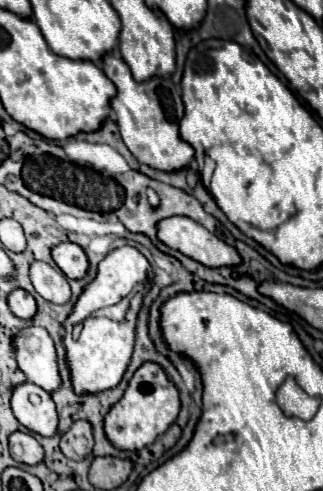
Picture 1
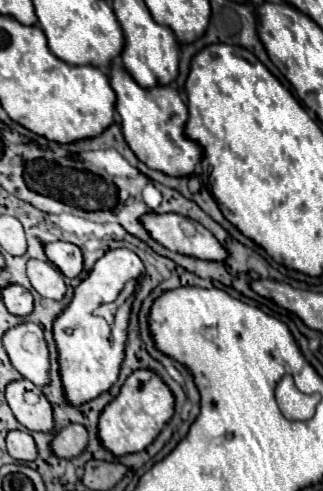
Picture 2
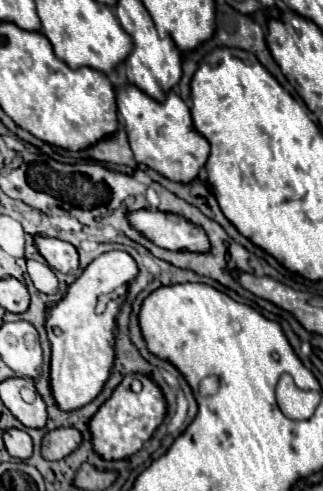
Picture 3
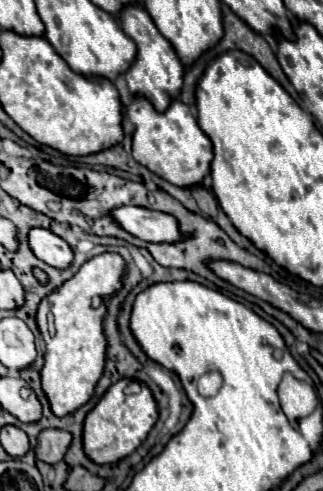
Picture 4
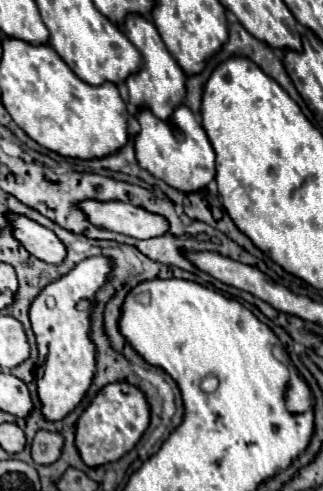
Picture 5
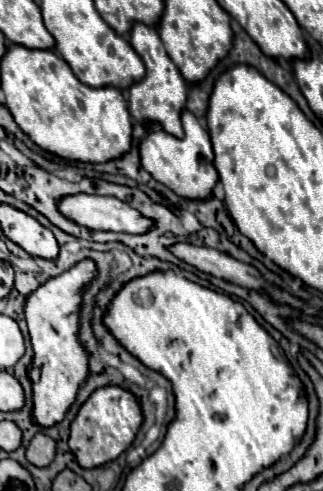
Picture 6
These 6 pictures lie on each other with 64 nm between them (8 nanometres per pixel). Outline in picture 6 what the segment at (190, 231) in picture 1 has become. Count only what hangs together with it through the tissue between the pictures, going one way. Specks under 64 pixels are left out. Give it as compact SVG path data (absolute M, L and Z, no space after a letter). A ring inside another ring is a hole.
M96 194L64 196L58 200L56 208L68 220L86 226L90 230L142 234L152 226L152 220L144 218L126 202L116 200L112 196L96 196Z

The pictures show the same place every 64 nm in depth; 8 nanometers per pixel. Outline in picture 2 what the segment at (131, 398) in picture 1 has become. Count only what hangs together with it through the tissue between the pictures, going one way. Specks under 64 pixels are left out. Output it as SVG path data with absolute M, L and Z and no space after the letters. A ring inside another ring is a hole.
M136 370L126 378L118 396L110 404L106 404L98 418L100 444L104 444L104 448L114 456L140 452L154 442L154 438L160 434L160 430L172 418L172 414L174 396L170 388L162 382L162 378L152 370ZM116 404L120 410L116 410Z

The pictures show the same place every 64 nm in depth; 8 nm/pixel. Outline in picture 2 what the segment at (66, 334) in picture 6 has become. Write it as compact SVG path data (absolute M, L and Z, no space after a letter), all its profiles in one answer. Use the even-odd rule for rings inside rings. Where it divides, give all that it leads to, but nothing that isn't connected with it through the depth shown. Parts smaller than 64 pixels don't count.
M128 248L108 250L86 274L86 278L76 286L72 302L56 316L52 324L56 348L58 348L58 366L62 376L64 398L68 404L84 404L102 392L106 392L116 380L120 372L120 364L124 360L124 346L126 346L126 324L120 322L120 328L108 324L104 318L94 316L94 310L104 304L112 302L118 290L124 288L126 282L138 280L144 274L142 260Z

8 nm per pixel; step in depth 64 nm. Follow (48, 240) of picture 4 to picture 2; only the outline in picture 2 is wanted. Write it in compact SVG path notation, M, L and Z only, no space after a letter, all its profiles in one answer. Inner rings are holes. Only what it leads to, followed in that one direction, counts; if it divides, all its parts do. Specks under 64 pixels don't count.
M50 242L44 246L48 260L68 278L74 278L82 272L82 252L78 246L68 242Z

